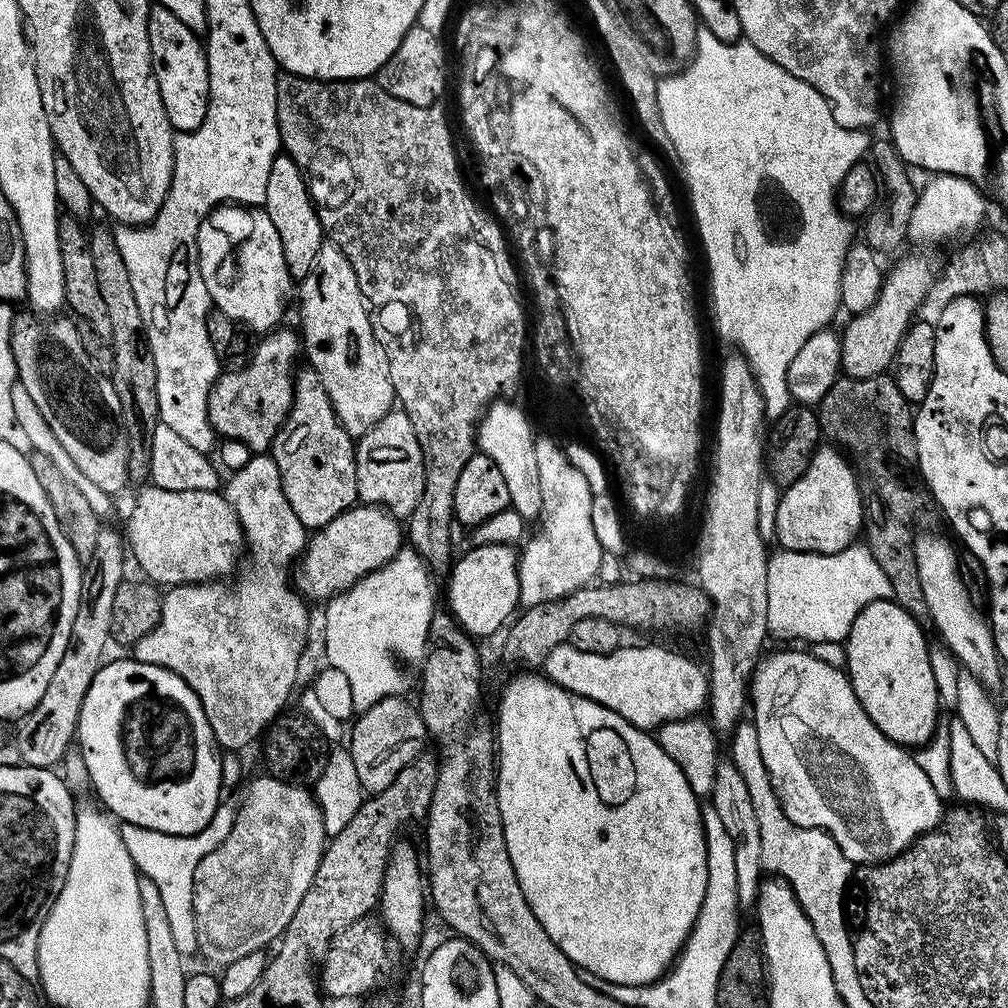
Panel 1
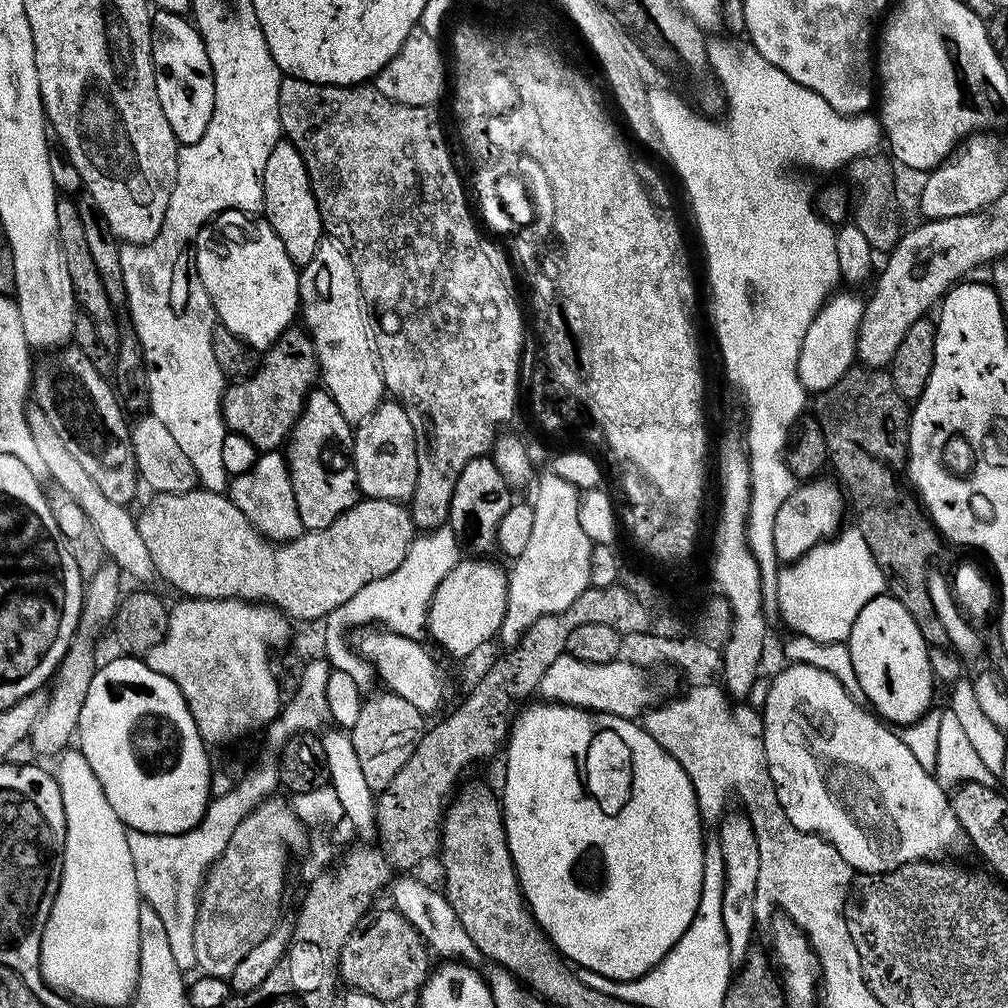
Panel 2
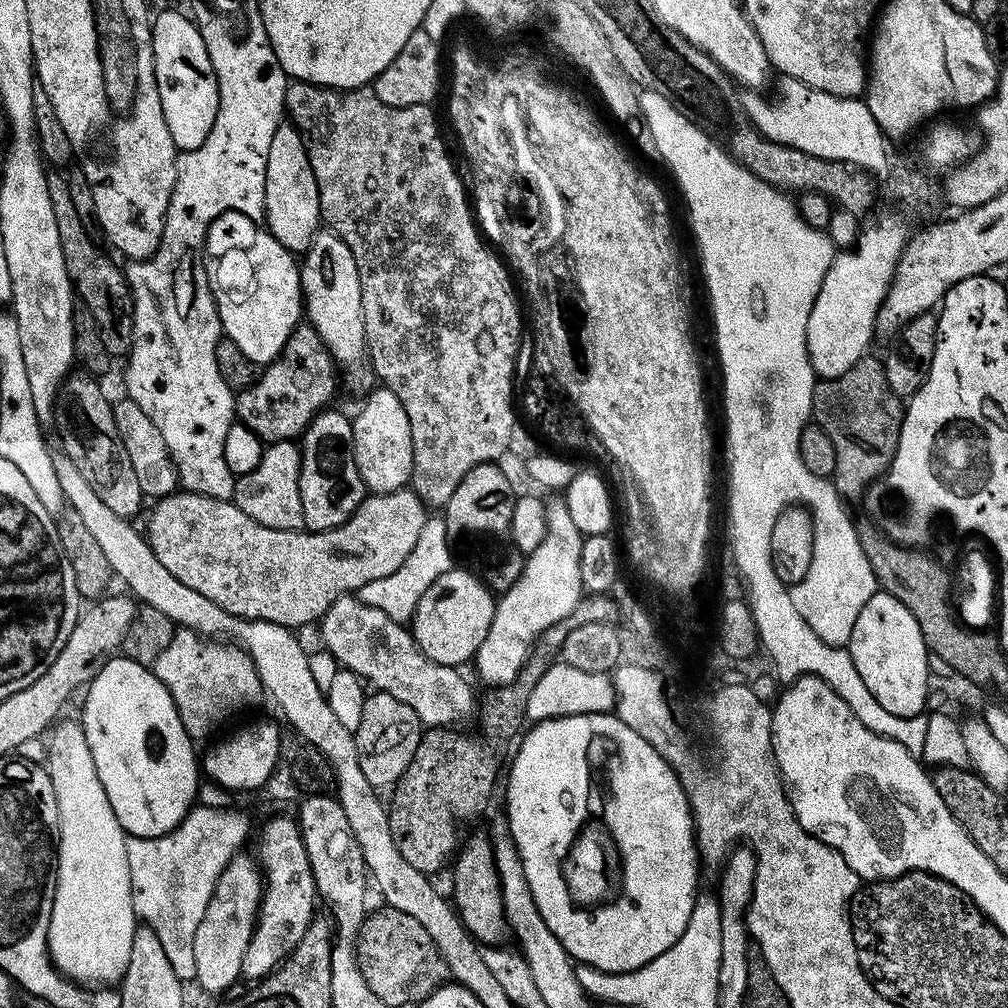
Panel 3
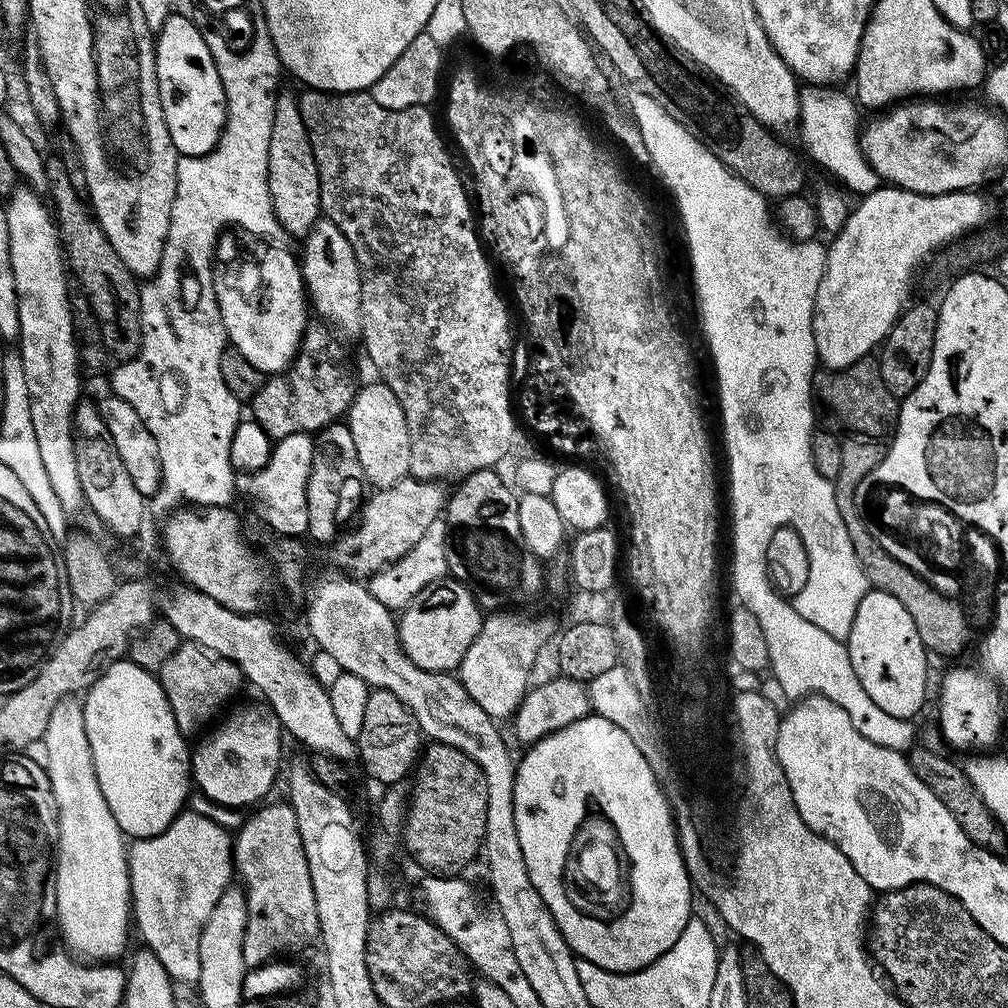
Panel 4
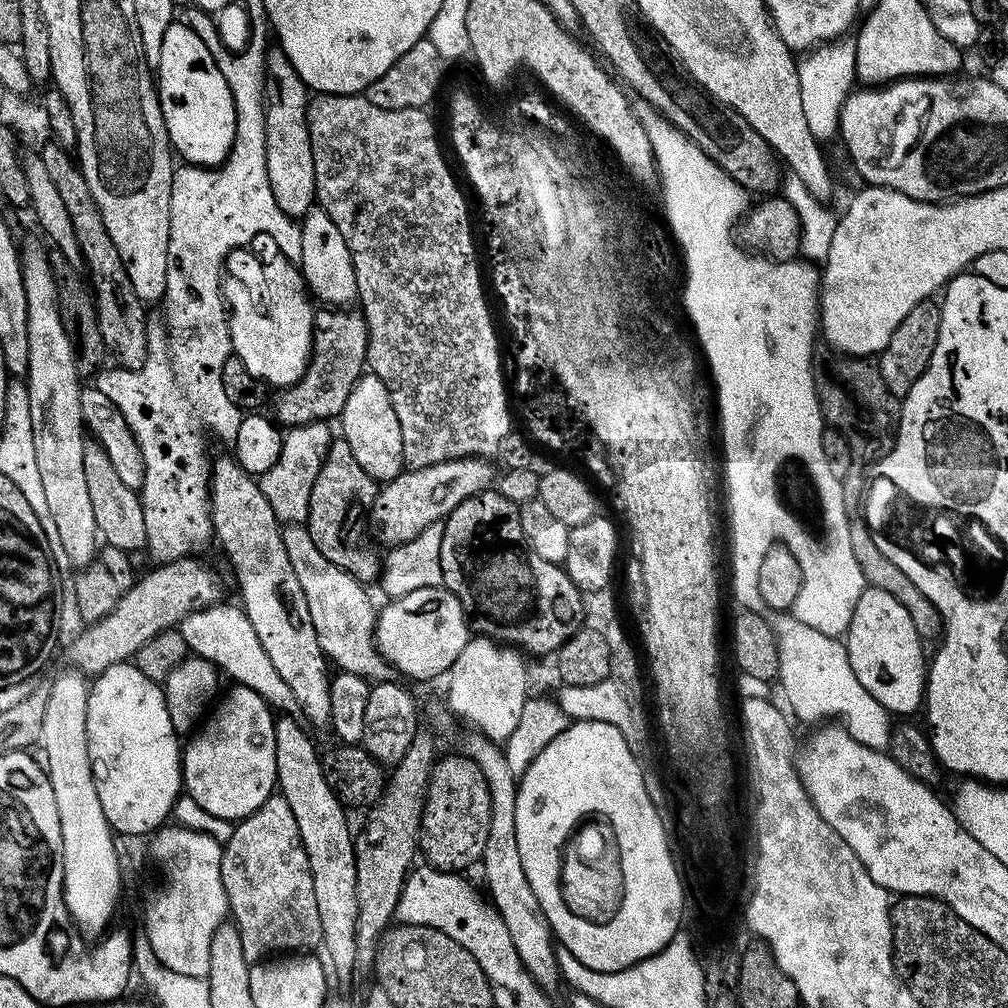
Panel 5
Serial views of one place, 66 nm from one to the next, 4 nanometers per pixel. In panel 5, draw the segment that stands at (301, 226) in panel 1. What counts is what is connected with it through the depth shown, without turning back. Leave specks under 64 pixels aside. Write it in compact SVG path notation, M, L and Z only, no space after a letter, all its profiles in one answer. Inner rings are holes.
M269 47L264 54L266 170L270 178L270 190L274 190L274 202L278 202L278 210L293 218L307 216L316 204L314 154L310 150L308 129L309 99L310 89L302 82L298 70L290 66L290 58L286 58L280 47Z

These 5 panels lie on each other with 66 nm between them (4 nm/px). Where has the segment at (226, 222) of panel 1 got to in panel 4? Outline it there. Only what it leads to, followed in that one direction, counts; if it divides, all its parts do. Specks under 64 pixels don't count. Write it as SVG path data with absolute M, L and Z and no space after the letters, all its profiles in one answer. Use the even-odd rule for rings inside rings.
M284 248L270 249L262 260L249 258L248 266L252 266L252 268L246 268L246 272L252 274L250 278L254 280L254 272L264 274L264 280L268 286L268 292L266 292L268 300L264 300L264 304L260 306L232 306L230 300L226 300L226 288L220 288L220 274L224 272L224 268L213 267L214 294L224 323L224 334L227 343L237 348L242 358L246 358L246 362L250 362L265 374L280 374L295 360L296 349L300 347L304 326L310 319L310 308L306 303L304 274L297 257L295 260Z

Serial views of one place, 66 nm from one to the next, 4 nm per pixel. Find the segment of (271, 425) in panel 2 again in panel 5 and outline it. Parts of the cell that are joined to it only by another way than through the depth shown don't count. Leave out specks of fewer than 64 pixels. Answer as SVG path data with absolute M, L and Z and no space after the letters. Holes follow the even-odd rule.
M324 306L312 318L312 355L308 357L308 369L298 382L289 384L275 393L276 401L272 408L276 411L274 420L285 429L297 428L303 424L328 422L339 417L340 411L346 406L346 398L350 398L350 390L359 382L368 363L368 324L364 314L359 310L349 310L344 306Z

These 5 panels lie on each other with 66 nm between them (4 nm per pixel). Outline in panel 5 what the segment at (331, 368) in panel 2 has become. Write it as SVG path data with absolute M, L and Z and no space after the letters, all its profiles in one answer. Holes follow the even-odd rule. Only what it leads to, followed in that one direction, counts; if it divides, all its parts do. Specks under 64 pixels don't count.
M318 206L313 207L312 211L303 217L300 233L302 234L302 258L298 267L309 293L317 301L324 300L320 302L328 306L351 305L356 300L354 262L350 258L346 238L342 238L338 226L330 222L330 214L326 214Z

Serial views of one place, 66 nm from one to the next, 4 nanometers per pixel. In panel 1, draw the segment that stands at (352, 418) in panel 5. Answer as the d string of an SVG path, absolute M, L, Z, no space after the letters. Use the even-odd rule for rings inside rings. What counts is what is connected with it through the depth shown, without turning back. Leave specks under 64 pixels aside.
M403 410L388 412L355 445L357 497L365 504L377 504L392 516L407 518L418 506L424 485L424 455L408 415Z

